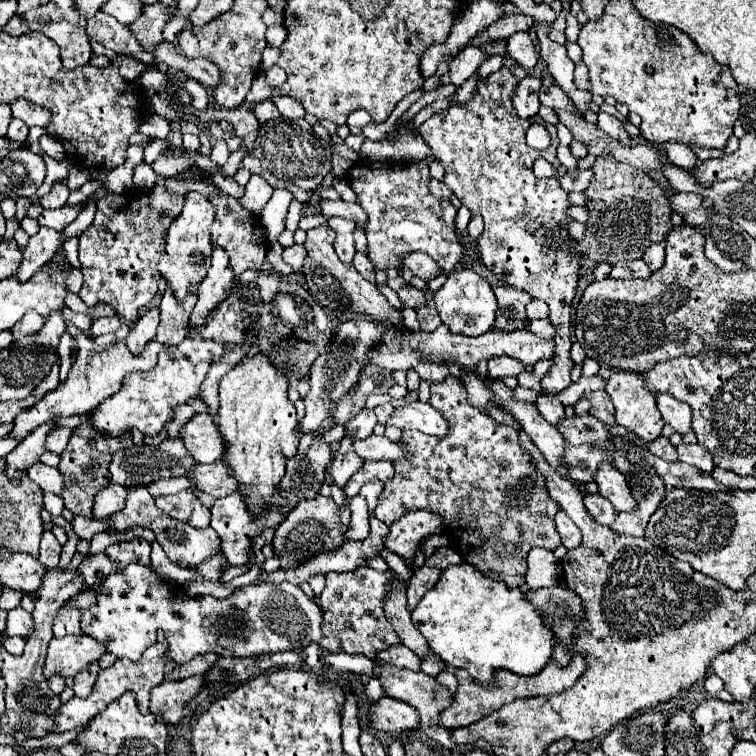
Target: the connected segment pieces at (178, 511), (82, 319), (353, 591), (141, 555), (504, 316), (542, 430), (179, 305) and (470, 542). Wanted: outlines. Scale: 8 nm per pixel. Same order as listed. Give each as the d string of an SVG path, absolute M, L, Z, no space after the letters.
M188 488L178 494L158 496L156 506L164 510L164 514L176 520L188 522L194 528L206 528L210 524L210 510L200 502L200 498L196 498L196 494L200 492L194 488Z
M68 306L62 310L62 316L66 318L66 320L70 320L72 324L76 324L76 328L80 328L80 330L88 330L90 328L90 324L92 324L92 318L90 316L86 316L86 314L78 314L78 312L72 312Z
M362 566L354 572L332 572L326 574L326 588L320 594L320 606L324 612L322 632L324 632L324 650L328 652L348 652L364 654L376 658L380 650L396 646L398 638L384 614L384 602L390 592L392 574L378 572L374 568Z
M134 538L128 542L112 544L100 554L88 554L80 562L78 570L80 578L84 578L84 584L98 586L108 574L120 572L132 562L150 566L150 542L144 538Z
M494 286L494 294L498 298L496 310L496 328L502 332L512 332L524 328L526 322L526 304L532 296L524 290L512 286Z
M492 380L490 388L494 390L494 400L504 406L504 410L508 410L520 424L520 428L524 428L524 432L532 438L532 442L538 446L538 450L544 454L544 458L548 460L548 464L564 478L568 478L568 464L564 462L564 452L566 452L566 440L564 436L556 430L556 426L548 424L536 404L530 402L518 402L512 398L512 390L506 388L500 380Z
M196 286L188 290L188 298L184 298L184 302L178 302L178 298L172 296L172 290L166 288L160 304L160 326L155 339L172 348L178 346L188 336L188 320L194 304L196 304Z
M446 376L440 384L432 384L430 392L430 404L448 420L450 432L444 438L436 438L420 431L403 430L402 442L406 444L412 458L394 462L394 478L384 484L374 514L378 520L390 526L406 510L424 508L438 512L446 520L448 536L454 540L454 548L460 550L466 562L474 564L478 570L492 578L500 578L506 586L522 586L526 578L526 554L530 548L542 546L546 550L554 550L560 546L554 530L554 516L560 506L548 496L542 474L536 472L530 456L520 448L518 430L496 424L484 412L474 410L468 404L464 384L458 378Z

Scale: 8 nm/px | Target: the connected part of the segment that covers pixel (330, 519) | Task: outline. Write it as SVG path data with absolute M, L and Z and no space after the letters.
M318 496L316 500L302 500L288 514L288 518L274 532L272 548L274 554L280 558L280 568L296 568L320 552L336 550L336 546L342 546L346 542L346 530L348 526L340 526L340 506L336 506L332 498Z

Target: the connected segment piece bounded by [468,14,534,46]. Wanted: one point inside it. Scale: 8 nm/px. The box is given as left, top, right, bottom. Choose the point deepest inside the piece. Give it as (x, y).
(507, 25)

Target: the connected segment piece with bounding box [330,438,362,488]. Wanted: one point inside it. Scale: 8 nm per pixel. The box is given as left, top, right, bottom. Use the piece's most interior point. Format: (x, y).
(346, 462)

